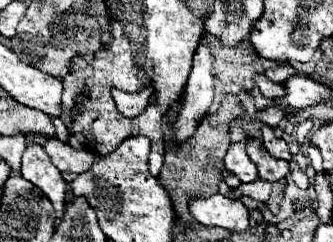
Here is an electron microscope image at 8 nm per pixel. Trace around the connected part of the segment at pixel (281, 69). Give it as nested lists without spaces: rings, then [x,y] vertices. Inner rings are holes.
[[[276,66],[276,68],[270,68],[270,70],[266,70],[264,72],[272,82],[276,82],[276,84],[282,84],[282,82],[286,82],[292,74],[294,74],[294,70],[292,68],[288,68],[288,66]]]

